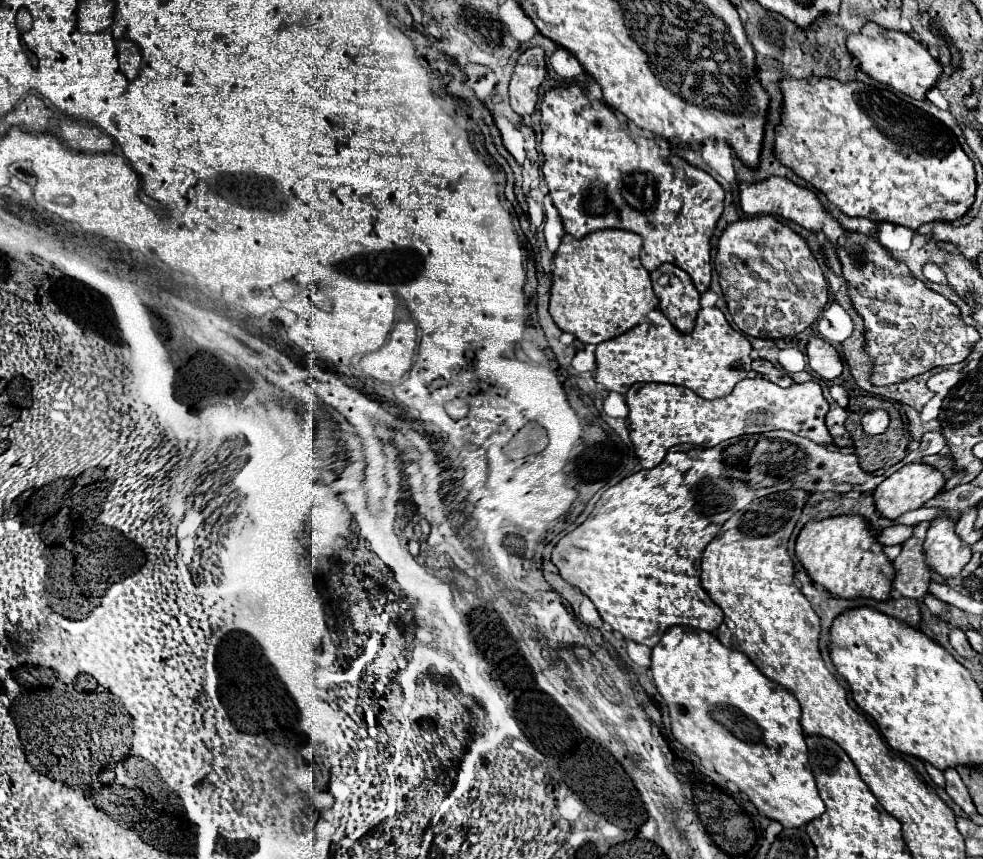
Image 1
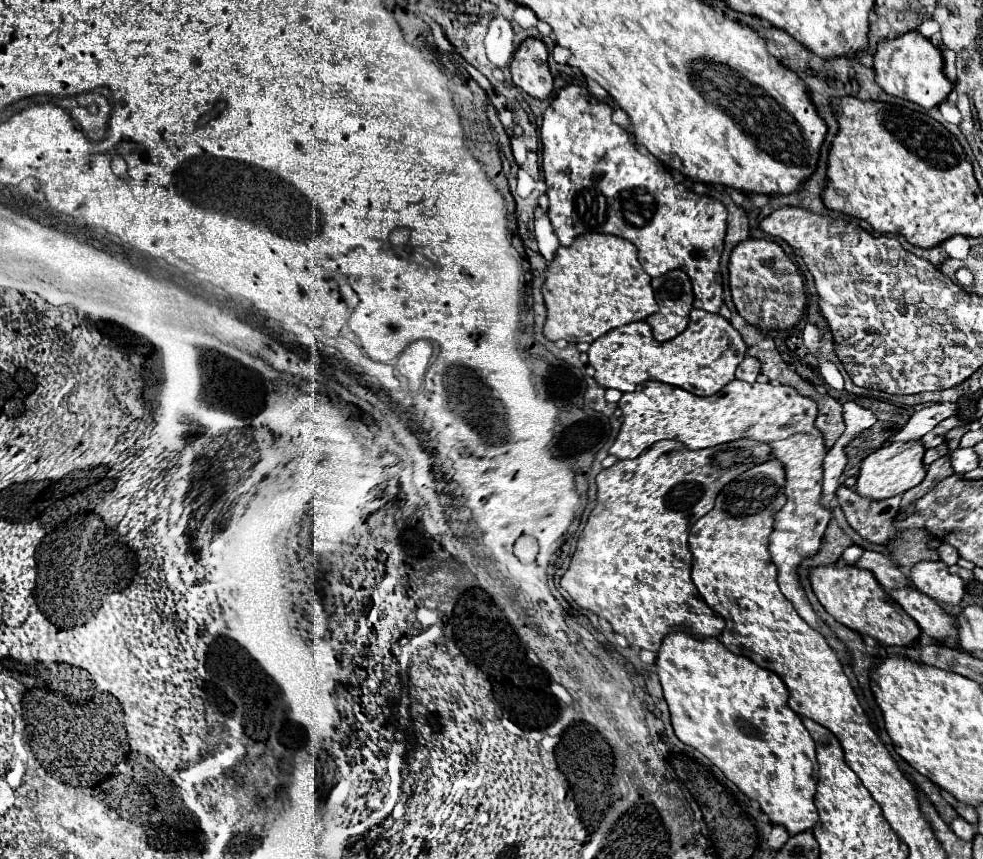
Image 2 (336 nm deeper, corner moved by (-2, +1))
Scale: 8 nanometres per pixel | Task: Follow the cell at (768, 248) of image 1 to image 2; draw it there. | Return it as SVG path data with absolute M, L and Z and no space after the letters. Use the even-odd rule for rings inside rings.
M745 239L737 243L729 257L729 285L739 315L757 329L791 329L805 315L805 279L799 267L775 241Z

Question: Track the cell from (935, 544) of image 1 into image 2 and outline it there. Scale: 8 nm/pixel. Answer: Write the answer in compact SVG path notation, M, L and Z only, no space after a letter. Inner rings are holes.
M919 561L909 573L913 585L939 603L957 605L965 595L965 583L959 575L949 573L943 561Z

